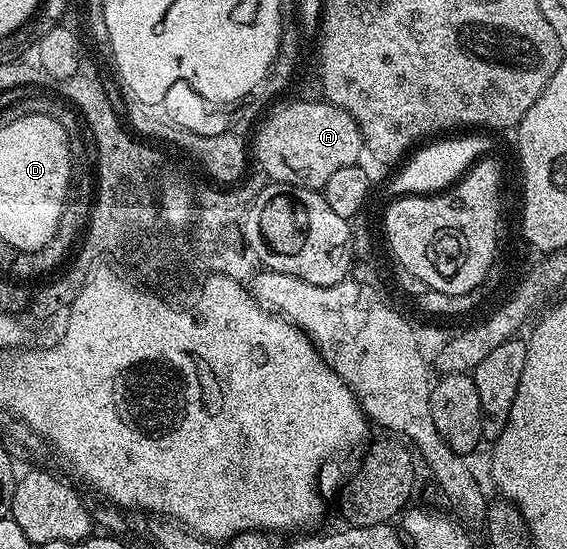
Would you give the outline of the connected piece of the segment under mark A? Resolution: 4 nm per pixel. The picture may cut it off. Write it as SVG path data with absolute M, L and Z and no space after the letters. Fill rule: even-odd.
M307 103L272 112L263 128L259 127L253 135L253 159L268 180L319 191L337 169L354 167L360 162L359 154L362 156L365 151L363 134L355 130L355 124L342 111Z

